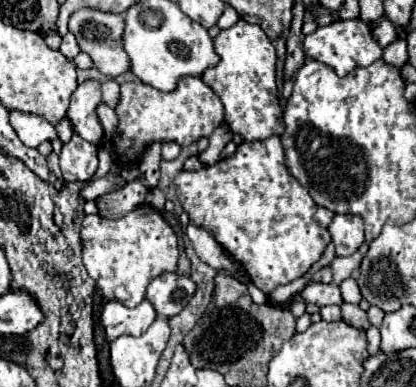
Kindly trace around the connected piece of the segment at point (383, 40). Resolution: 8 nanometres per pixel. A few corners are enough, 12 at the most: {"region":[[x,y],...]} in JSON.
{"region":[[385,16],[371,24],[383,48],[397,40],[397,30]]}

